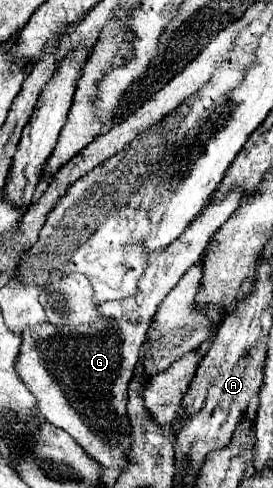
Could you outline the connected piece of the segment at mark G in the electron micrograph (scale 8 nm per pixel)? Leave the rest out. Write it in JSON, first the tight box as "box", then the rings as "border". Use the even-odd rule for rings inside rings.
{"box":[17,189,243,471],"border":[[[239,189],[229,193],[223,201],[207,207],[169,247],[149,255],[149,267],[139,281],[139,291],[129,299],[99,305],[103,317],[95,325],[55,327],[43,323],[23,333],[17,369],[37,397],[41,415],[51,425],[67,431],[103,467],[123,471],[129,465],[131,425],[127,415],[127,387],[159,303],[179,283],[181,275],[199,261],[215,229],[231,217],[241,201],[243,195]]]}

